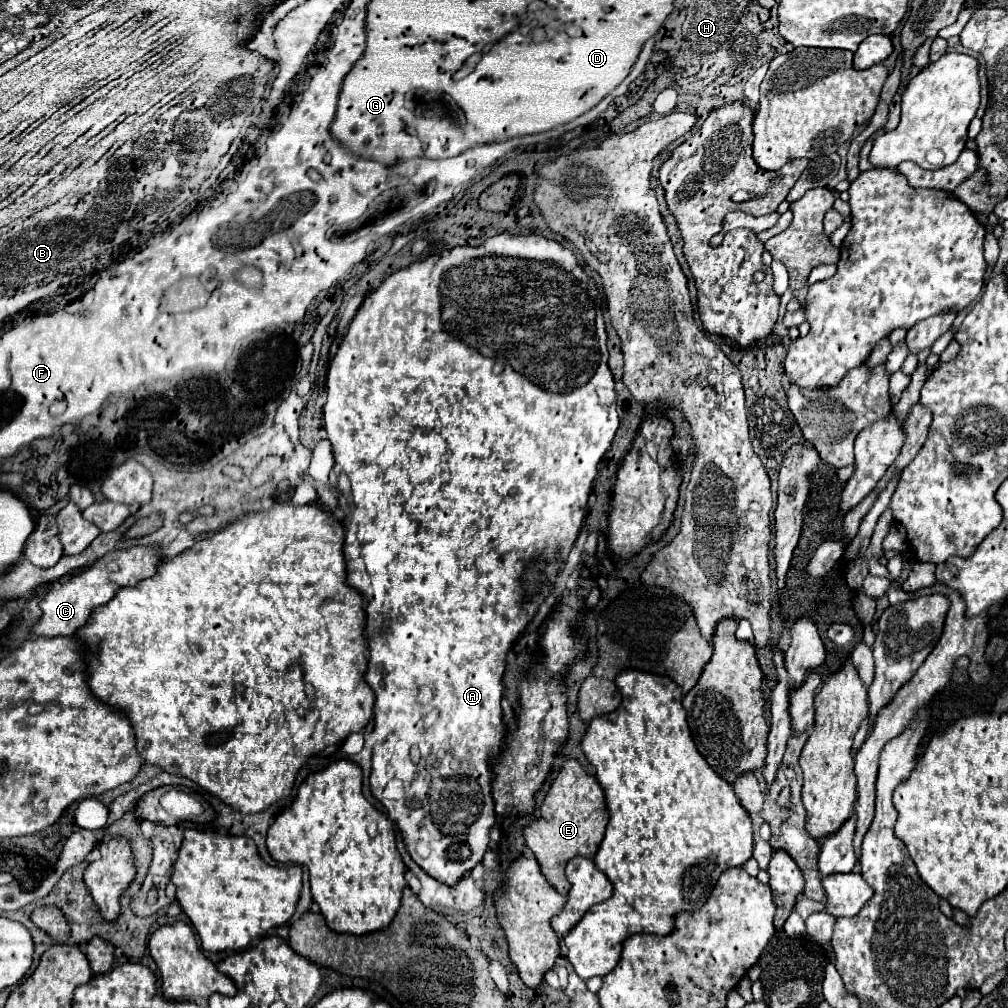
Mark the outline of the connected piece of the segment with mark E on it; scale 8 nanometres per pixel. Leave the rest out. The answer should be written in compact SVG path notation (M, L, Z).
M566 759L562 771L554 779L542 803L542 817L530 821L530 825L524 829L526 845L536 855L542 875L552 883L552 887L558 893L566 895L570 891L570 883L564 875L566 863L576 855L592 859L604 837L606 823L608 823L606 797L596 777L590 777L576 759Z

